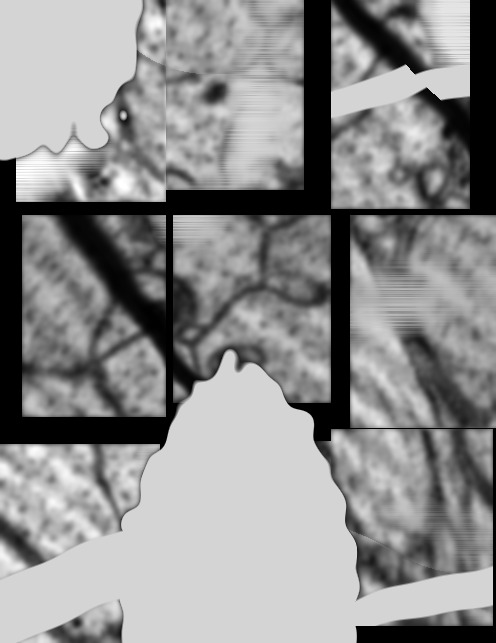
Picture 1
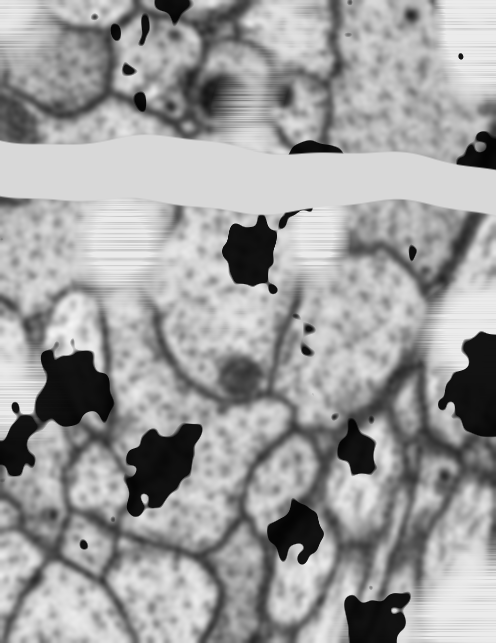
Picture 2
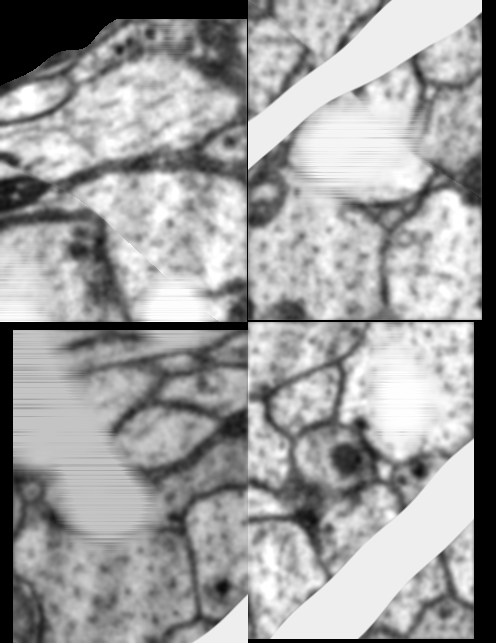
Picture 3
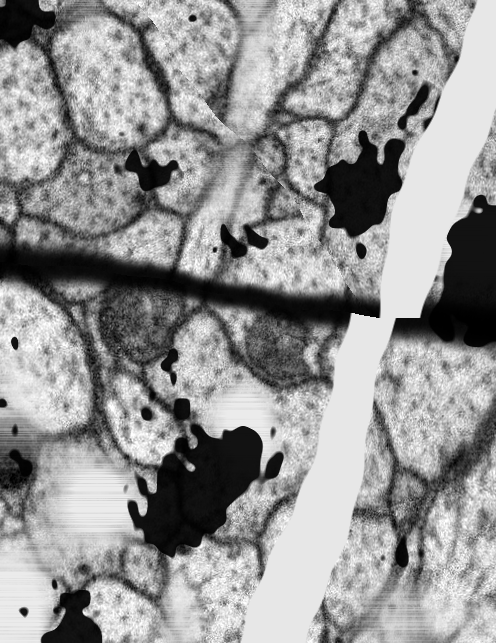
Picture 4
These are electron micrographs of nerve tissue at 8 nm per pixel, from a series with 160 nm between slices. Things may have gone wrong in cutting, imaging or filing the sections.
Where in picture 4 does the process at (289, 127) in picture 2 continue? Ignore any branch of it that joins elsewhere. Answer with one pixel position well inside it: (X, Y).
(308, 141)

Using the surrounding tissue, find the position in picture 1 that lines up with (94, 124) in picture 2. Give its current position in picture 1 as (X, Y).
(270, 327)

